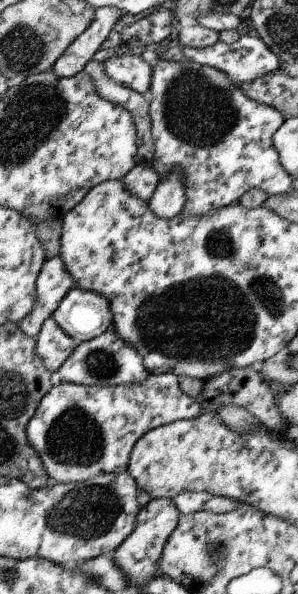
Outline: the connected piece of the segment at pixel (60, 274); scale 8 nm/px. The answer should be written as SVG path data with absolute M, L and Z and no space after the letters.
M58 256L47 260L35 284L35 308L18 323L22 332L36 339L43 324L73 288L74 283L64 262Z

